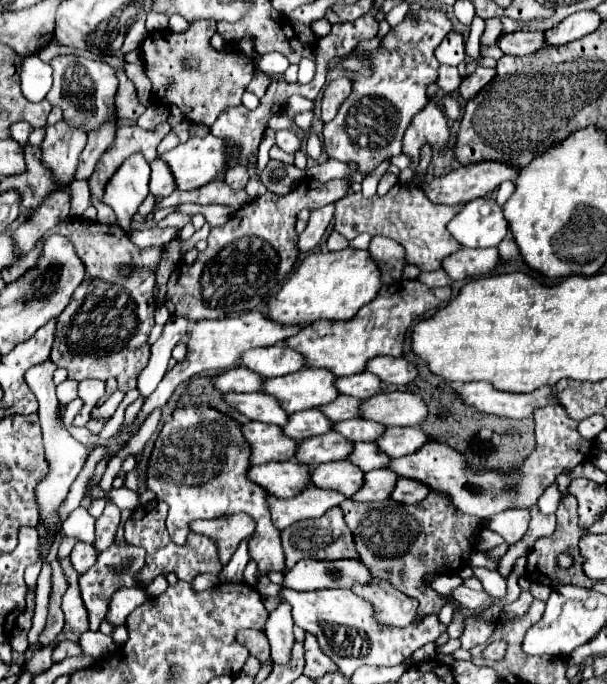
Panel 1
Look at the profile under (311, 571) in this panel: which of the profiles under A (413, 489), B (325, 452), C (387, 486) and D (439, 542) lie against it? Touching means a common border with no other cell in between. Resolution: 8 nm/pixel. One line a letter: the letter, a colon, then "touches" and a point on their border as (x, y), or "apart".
A: apart
B: apart
C: apart
D: touches (366, 567)

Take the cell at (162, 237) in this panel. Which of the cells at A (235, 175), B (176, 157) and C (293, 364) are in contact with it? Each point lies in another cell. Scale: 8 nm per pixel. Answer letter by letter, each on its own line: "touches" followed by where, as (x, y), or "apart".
A: apart
B: apart
C: apart

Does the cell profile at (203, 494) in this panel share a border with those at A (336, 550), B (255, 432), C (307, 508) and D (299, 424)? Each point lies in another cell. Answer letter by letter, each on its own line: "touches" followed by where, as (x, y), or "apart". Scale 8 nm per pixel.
A: touches (282, 550)
B: touches (248, 443)
C: touches (270, 515)
D: apart

